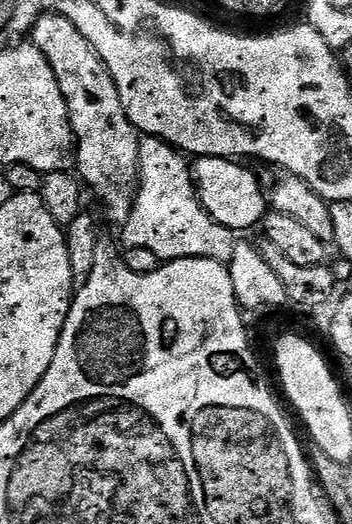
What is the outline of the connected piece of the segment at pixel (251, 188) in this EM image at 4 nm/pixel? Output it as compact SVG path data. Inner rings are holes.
M199 156L192 164L194 188L198 191L198 200L204 206L204 210L213 218L215 224L224 226L235 234L246 232L249 228L257 229L268 212L266 196L262 193L257 171L253 167L245 168L242 164L245 163L225 156Z

